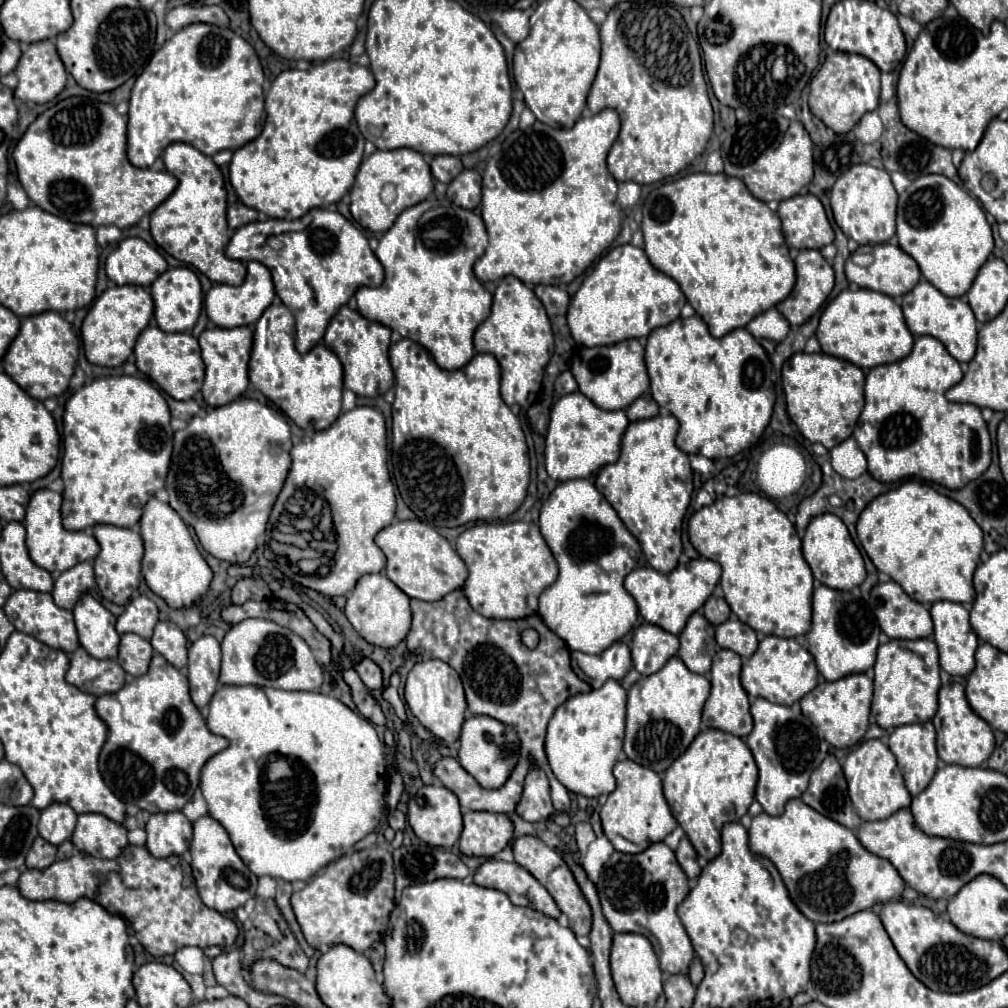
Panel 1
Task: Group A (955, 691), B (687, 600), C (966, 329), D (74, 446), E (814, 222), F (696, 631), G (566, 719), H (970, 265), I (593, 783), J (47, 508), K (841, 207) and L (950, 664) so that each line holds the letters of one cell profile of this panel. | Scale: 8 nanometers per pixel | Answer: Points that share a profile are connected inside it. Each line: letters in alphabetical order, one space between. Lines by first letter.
A
B
C
D
E
F
G I
H
J
K
L

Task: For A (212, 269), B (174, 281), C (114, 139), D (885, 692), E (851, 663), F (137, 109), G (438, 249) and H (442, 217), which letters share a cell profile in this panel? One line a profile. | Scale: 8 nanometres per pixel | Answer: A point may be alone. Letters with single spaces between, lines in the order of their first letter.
A
B
C
D
E
F
G H

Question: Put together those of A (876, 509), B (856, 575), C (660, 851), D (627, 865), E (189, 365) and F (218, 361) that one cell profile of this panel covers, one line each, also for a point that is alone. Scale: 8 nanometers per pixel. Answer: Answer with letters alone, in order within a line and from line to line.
A
B
C D
E
F

